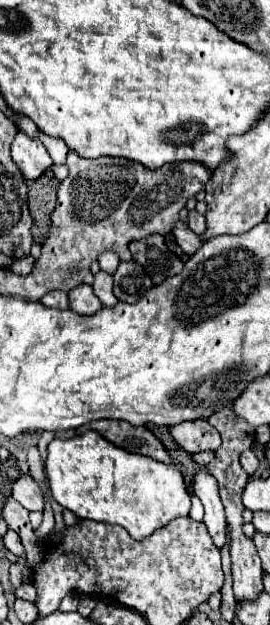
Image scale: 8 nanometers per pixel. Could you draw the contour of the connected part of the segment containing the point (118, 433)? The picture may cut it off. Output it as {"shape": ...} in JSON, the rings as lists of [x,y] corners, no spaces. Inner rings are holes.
{"shape":[[[95,420],[95,422],[89,422],[81,428],[77,428],[77,432],[81,434],[81,432],[85,432],[85,428],[99,432],[103,438],[107,438],[109,442],[113,442],[119,448],[125,448],[125,450],[137,452],[137,454],[145,454],[163,464],[173,464],[169,452],[161,444],[161,440],[147,428],[133,428],[121,420]]]}

